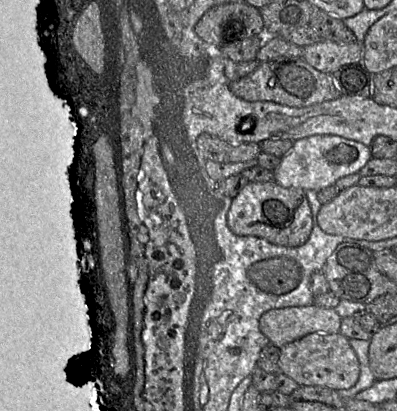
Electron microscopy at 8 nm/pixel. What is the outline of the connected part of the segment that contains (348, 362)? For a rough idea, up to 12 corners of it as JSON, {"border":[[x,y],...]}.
{"border":[[315,332],[280,348],[299,386],[345,390],[360,377],[349,339]]}

